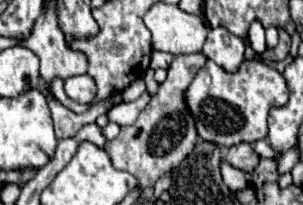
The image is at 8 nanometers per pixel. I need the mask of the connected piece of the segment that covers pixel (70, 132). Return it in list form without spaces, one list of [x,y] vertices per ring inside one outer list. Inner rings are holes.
[[[40,79],[40,85],[38,89],[46,95],[48,99],[48,105],[50,105],[50,111],[52,111],[52,119],[54,119],[54,131],[56,131],[56,137],[58,139],[68,139],[68,137],[74,137],[84,125],[88,123],[94,123],[98,115],[104,115],[112,105],[120,103],[122,101],[122,95],[112,95],[112,99],[106,99],[104,103],[96,103],[96,107],[90,107],[88,111],[84,113],[74,113],[70,109],[66,109],[62,103],[58,103],[56,99],[52,99],[48,95],[48,89],[46,89],[46,83]]]

